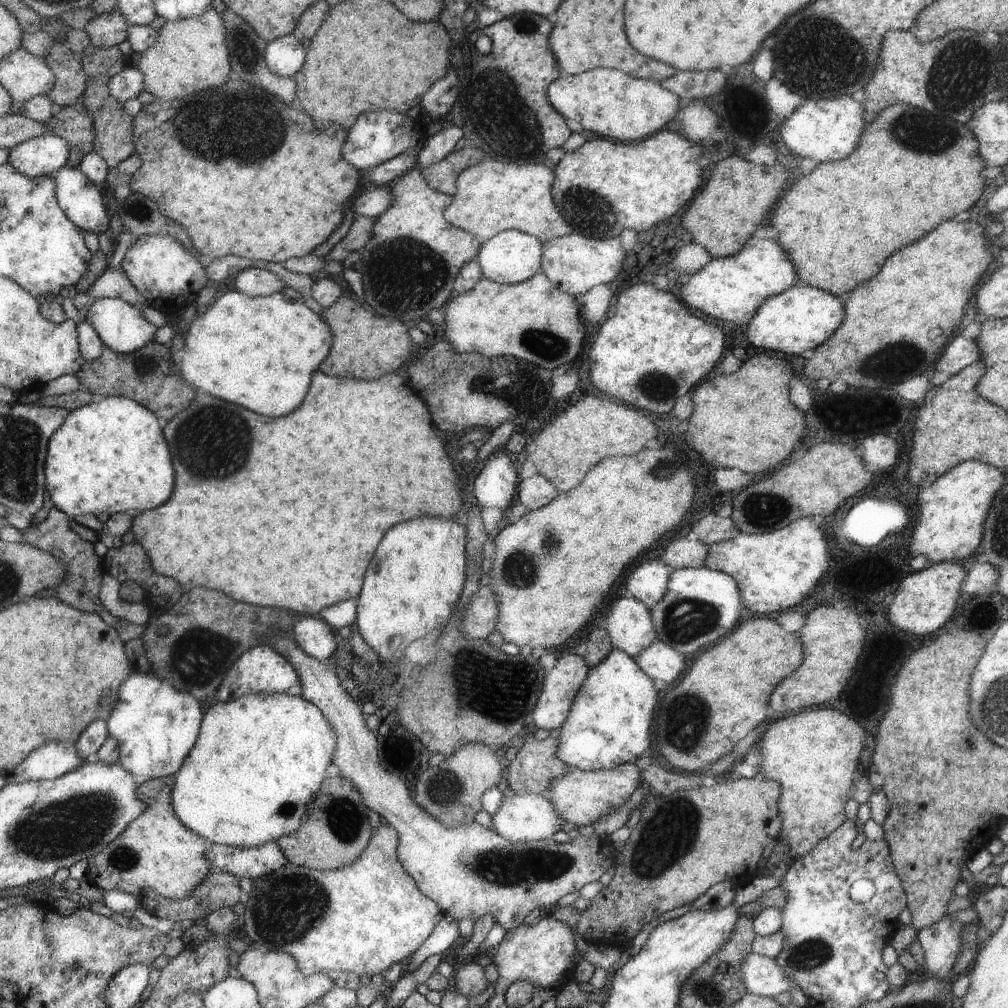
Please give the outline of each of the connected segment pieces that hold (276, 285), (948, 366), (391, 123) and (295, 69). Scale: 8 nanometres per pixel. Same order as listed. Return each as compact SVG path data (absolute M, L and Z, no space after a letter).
M256 266L241 270L234 277L234 286L248 296L265 297L280 293L285 282L264 266Z
M957 335L944 351L943 358L936 363L936 372L946 372L955 375L974 361L981 358L981 352L974 339Z
M384 111L363 113L348 129L349 138L345 142L344 158L357 169L369 171L379 167L404 151L421 145L424 137L417 133L416 127L417 124L406 114Z
M293 34L284 35L267 43L265 61L268 68L281 77L296 75L306 62L306 48Z

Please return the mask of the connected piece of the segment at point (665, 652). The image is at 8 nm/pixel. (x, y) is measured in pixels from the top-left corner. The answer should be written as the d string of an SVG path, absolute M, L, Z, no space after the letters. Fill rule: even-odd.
M656 640L638 655L636 662L652 680L662 680L666 684L674 682L676 676L680 676L686 668L684 654L660 640Z

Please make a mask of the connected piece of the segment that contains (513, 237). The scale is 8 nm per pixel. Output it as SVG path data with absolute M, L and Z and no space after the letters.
M510 229L483 241L476 260L480 263L484 277L497 283L513 285L536 275L540 270L540 258L543 258L543 246L538 237Z

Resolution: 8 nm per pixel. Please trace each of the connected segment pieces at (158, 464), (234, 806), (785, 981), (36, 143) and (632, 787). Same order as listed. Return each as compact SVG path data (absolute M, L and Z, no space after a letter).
M114 395L113 397L105 397L104 400L99 403L90 403L75 410L67 422L64 423L64 426L56 432L54 438L51 440L51 447L49 448L47 458L47 488L50 492L50 497L55 502L55 506L67 512L69 515L72 515L74 519L80 515L106 514L106 512L110 515L128 511L141 513L159 507L171 498L175 488L175 470L172 464L172 456L170 456L168 444L166 444L166 440L164 440L162 428L160 428L160 424L158 424L158 418L156 418L152 412L148 412L148 408L139 402L129 399L128 397Z
M286 693L247 694L227 703L212 700L210 704L212 704L210 710L206 710L204 713L203 726L195 748L187 756L186 762L176 774L172 798L177 816L195 833L212 843L220 843L221 845L255 847L290 835L301 825L300 822L306 812L306 804L308 804L312 792L320 788L320 782L324 780L324 768L328 766L328 762L333 761L333 753L337 746L337 734L331 722L324 716L323 711L311 701L302 696L292 696Z
M750 952L743 961L741 981L745 982L748 993L772 998L781 992L790 992L793 988L798 988L775 958L756 952Z
M50 132L23 142L11 151L11 163L25 175L32 178L55 176L69 166L72 144L67 136Z
M635 763L621 764L611 769L589 771L575 768L567 775L553 779L546 796L563 818L563 822L568 821L579 826L593 825L605 815L621 807L639 786L640 768Z

